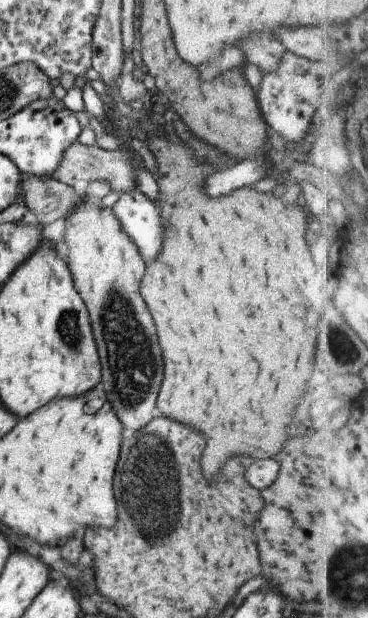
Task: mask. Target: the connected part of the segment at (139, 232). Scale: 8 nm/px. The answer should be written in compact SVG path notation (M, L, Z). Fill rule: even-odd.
M133 188L122 193L112 206L114 217L119 219L123 230L138 248L139 256L144 262L150 261L162 245L162 222L158 208L139 189Z

